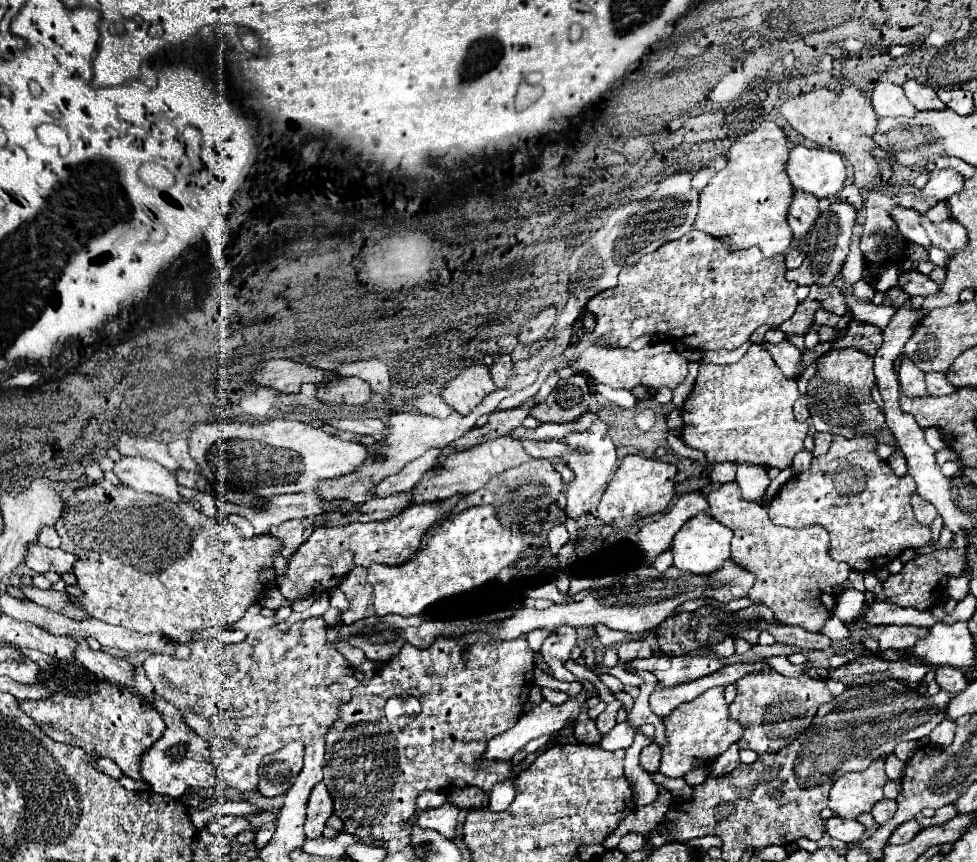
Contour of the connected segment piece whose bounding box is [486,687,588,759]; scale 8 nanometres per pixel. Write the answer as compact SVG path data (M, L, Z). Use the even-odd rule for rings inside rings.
M582 687L582 691L576 695L576 697L570 697L568 701L564 701L562 705L552 705L548 701L542 701L540 705L534 705L534 709L530 713L524 713L520 715L520 719L516 721L516 725L500 735L496 735L490 743L488 743L488 749L486 749L486 757L488 759L512 759L512 755L522 749L530 739L536 739L536 737L542 737L542 735L550 735L550 733L556 733L560 731L568 719L578 719L578 715L582 713L582 709L588 707L588 693L586 693L586 687Z

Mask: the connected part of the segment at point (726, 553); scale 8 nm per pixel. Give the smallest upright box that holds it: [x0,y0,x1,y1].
[670,511,732,575]

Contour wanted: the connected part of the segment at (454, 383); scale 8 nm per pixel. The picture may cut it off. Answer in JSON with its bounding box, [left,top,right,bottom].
[440,361,496,415]

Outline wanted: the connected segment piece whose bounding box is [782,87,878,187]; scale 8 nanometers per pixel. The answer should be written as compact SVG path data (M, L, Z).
M848 87L842 93L832 93L828 89L810 91L786 101L782 105L782 115L800 135L820 147L830 147L832 151L838 151L848 163L852 163L856 187L866 187L876 177L878 161L872 155L872 149L876 147L872 135L878 127L878 117L872 109L870 99L866 99L858 89Z

